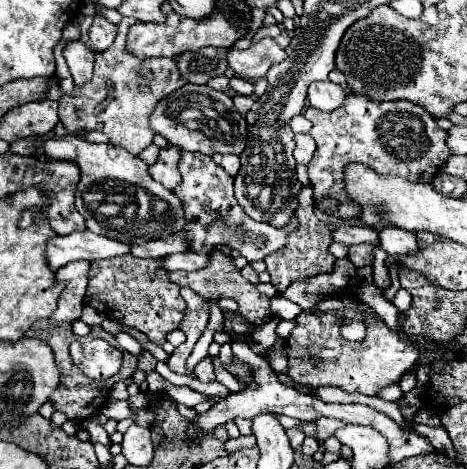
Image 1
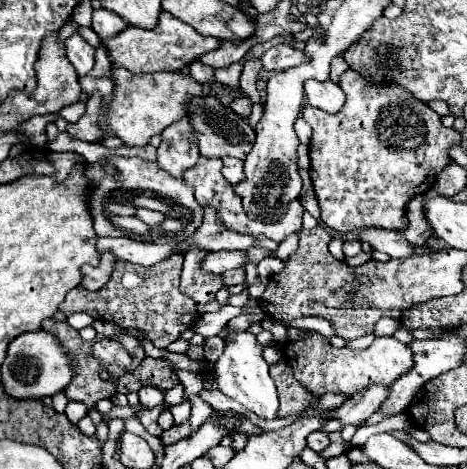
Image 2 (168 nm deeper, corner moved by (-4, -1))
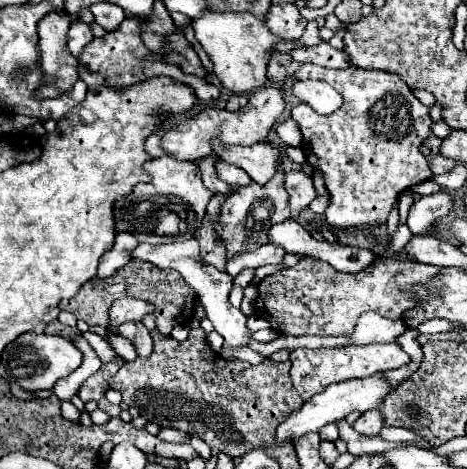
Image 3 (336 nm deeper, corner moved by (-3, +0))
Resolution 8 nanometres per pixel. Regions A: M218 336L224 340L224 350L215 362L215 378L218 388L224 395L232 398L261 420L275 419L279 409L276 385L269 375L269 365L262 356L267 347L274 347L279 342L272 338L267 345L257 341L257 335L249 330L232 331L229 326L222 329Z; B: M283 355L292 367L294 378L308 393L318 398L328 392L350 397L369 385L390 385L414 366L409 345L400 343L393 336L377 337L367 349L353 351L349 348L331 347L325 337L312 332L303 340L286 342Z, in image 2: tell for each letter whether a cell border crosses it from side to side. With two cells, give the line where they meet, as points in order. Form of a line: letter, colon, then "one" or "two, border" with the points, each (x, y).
A: one
B: one

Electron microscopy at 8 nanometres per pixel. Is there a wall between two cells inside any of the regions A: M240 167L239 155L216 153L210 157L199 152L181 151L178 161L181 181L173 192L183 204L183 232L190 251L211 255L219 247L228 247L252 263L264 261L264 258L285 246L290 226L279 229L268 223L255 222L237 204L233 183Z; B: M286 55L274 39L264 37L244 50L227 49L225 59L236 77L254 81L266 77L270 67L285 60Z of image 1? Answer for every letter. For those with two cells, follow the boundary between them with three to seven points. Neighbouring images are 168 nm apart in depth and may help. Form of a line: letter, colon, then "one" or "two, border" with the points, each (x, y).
A: two, border (212, 157), (216, 163), (233, 177)
B: one

